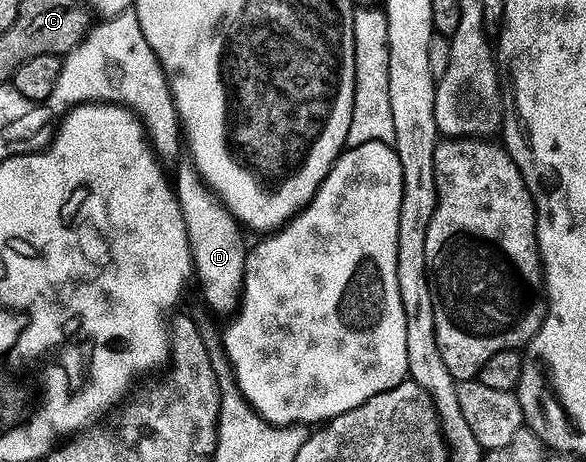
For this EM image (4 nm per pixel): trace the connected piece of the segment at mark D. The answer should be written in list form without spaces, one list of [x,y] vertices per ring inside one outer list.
[[[185,161],[177,163],[178,176],[173,177],[172,185],[186,221],[196,282],[202,285],[201,301],[215,315],[230,316],[237,311],[242,300],[242,281],[248,253],[247,243],[242,243],[244,230],[238,219],[230,217],[230,210],[223,204],[222,199],[198,175],[193,161]]]

